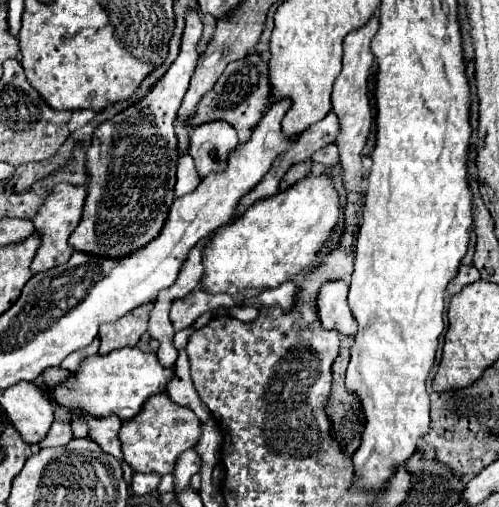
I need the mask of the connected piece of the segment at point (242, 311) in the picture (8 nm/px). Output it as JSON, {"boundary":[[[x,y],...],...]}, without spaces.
{"boundary":[[[233,306],[231,316],[241,322],[253,322],[259,316],[259,312],[253,306]]]}

